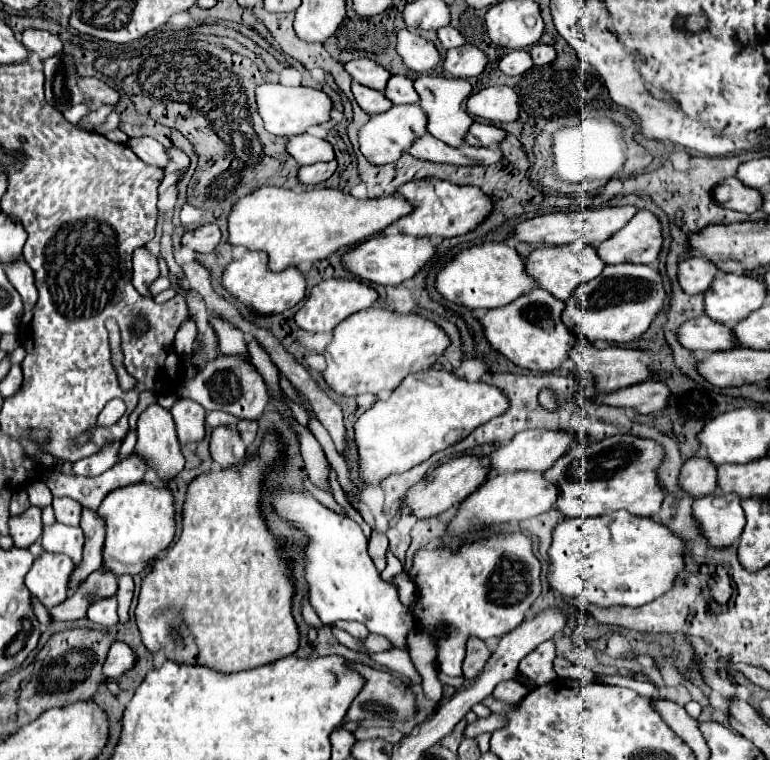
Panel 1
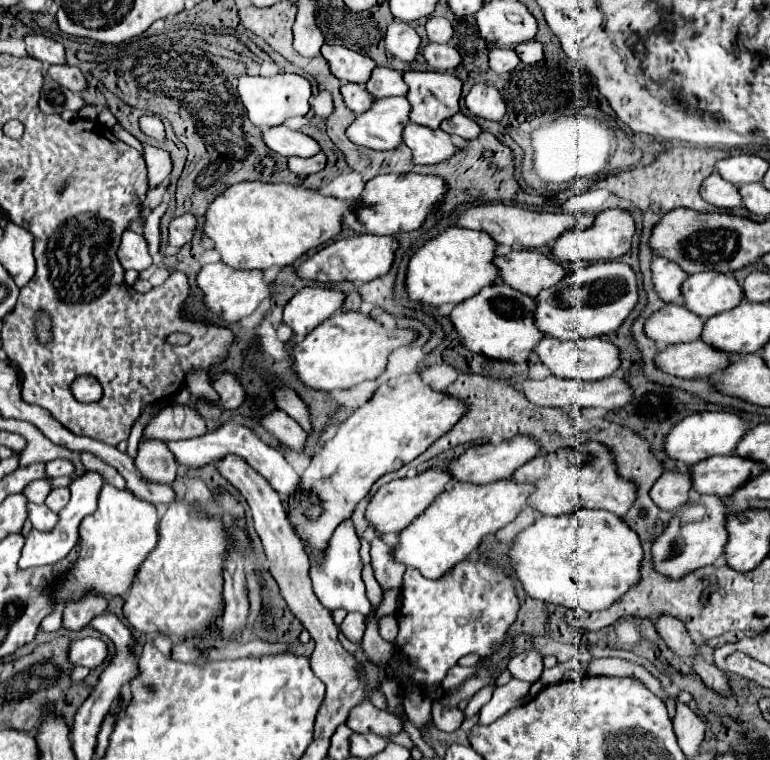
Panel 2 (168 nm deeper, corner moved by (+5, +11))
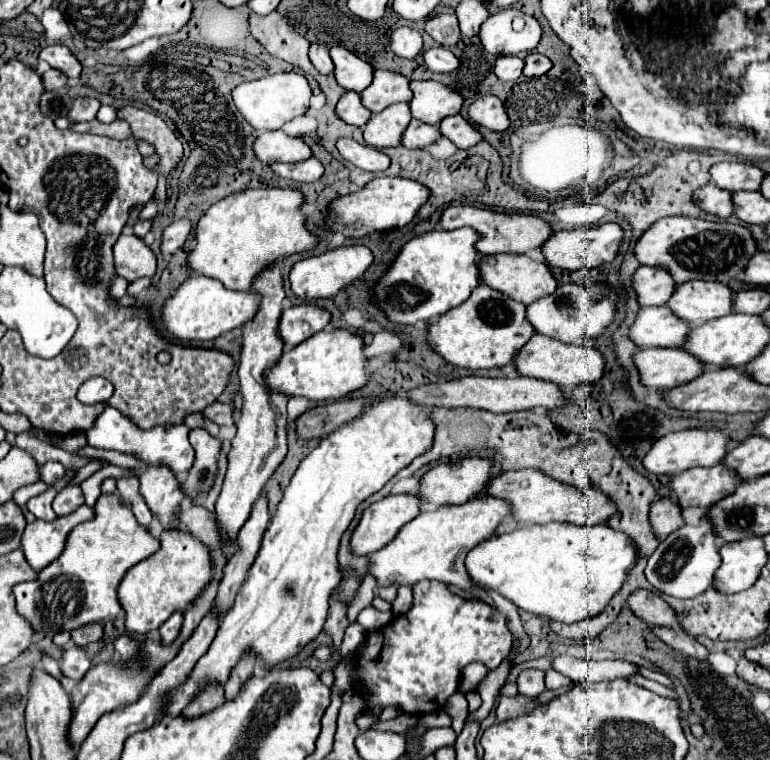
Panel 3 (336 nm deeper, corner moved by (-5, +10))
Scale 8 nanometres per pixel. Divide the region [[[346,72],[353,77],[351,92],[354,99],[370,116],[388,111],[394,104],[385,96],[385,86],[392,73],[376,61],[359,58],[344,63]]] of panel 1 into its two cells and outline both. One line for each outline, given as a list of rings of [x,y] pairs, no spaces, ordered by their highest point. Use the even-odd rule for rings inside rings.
[[[367,58],[351,60],[349,63],[344,63],[344,67],[349,76],[353,77],[353,82],[378,91],[384,91],[389,78],[392,77],[392,73],[385,69],[385,65],[379,65]]]
[[[357,82],[352,83],[351,92],[359,107],[369,113],[370,116],[388,111],[394,104],[385,96],[384,91],[371,89]]]

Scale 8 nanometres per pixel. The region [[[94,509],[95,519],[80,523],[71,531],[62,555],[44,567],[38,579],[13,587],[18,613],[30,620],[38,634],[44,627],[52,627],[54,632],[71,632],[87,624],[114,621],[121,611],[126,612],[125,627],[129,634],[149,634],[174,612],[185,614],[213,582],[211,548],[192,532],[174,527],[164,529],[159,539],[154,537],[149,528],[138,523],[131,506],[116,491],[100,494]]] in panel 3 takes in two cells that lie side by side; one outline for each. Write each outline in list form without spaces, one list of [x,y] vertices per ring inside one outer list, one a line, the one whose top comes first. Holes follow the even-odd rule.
[[[116,491],[100,494],[94,509],[95,519],[80,523],[71,531],[62,555],[44,567],[38,579],[13,587],[18,613],[30,620],[38,634],[44,627],[52,627],[54,632],[71,632],[87,624],[114,621],[123,611],[119,598],[120,582],[125,579],[129,569],[160,550],[160,540],[150,533],[149,528],[138,523],[131,506]]]
[[[177,527],[164,529],[160,550],[128,570],[119,585],[119,598],[126,612],[125,627],[129,634],[149,634],[157,630],[174,612],[185,614],[214,580],[211,548],[192,532]]]

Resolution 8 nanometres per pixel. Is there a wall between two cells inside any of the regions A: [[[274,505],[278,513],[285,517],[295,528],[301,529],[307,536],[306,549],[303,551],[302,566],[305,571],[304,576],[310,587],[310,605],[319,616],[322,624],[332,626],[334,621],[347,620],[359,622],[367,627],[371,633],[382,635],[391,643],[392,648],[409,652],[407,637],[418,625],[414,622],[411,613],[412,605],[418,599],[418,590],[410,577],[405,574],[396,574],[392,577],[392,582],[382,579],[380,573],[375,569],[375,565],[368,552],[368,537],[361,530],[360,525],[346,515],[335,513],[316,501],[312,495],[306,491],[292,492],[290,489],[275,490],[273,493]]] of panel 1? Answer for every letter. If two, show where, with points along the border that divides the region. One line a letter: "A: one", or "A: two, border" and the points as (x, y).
A: two, border (392, 582), (398, 598), (410, 607)

